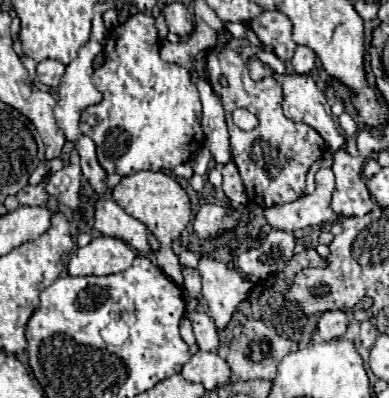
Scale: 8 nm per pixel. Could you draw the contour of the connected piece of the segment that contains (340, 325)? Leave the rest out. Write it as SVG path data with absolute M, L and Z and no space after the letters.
M340 310L324 312L318 322L318 336L322 340L342 338L346 334L346 328L348 328L348 318L344 312L340 312Z

